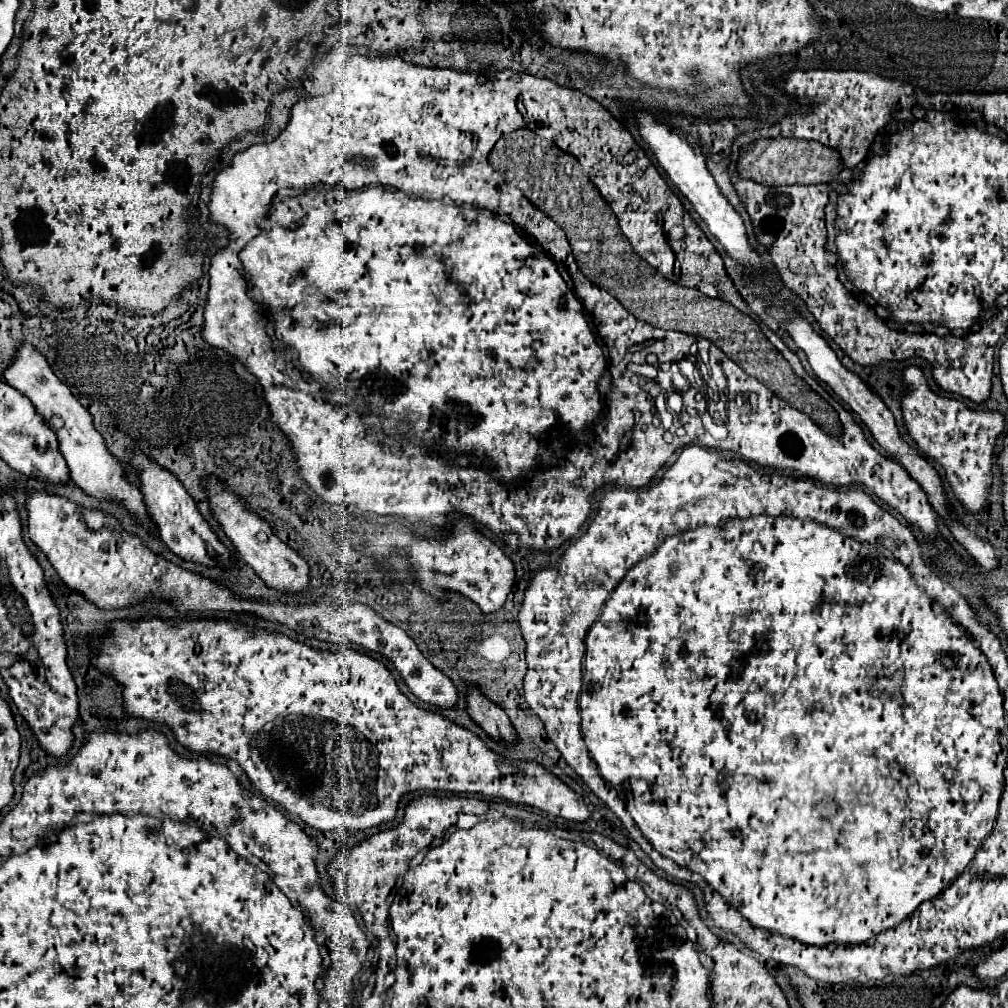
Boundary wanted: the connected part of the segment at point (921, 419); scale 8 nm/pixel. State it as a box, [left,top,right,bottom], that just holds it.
[903,367,1003,511]

